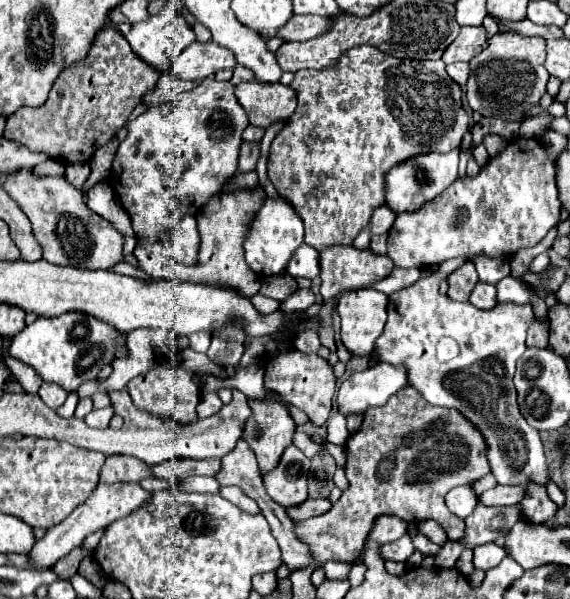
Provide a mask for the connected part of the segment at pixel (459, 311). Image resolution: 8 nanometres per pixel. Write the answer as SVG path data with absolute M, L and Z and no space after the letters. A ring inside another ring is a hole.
M461 257L446 260L435 273L389 295L389 319L383 335L375 341L375 353L383 361L405 365L409 385L431 405L453 407L481 429L487 441L491 473L499 485L525 485L529 479L547 485L551 473L539 431L529 427L519 413L513 385L515 361L527 349L527 327L535 319L533 307L497 305L483 311L471 303L457 303L439 293L441 280L464 262Z

